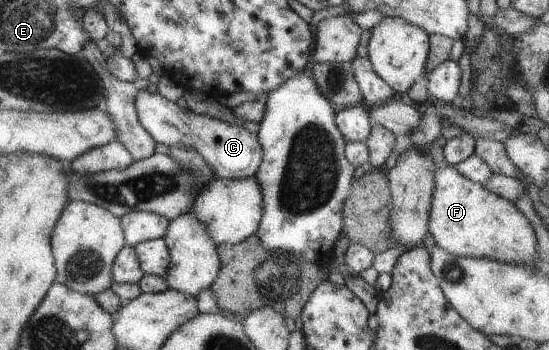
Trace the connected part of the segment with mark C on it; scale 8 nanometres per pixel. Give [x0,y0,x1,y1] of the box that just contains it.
[135,90,263,179]

